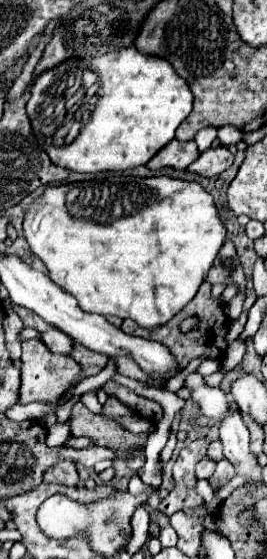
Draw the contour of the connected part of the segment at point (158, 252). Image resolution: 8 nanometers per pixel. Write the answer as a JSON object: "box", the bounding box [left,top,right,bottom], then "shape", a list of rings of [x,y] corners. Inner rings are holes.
{"box":[24,175,228,327],"shape":[[[160,175],[160,177],[112,177],[106,181],[80,181],[80,183],[66,183],[58,187],[48,187],[28,209],[24,217],[24,237],[28,239],[28,245],[36,257],[44,261],[44,265],[50,271],[50,279],[72,293],[78,299],[78,305],[88,311],[88,313],[98,313],[98,315],[116,315],[120,319],[134,319],[142,327],[160,327],[168,323],[180,309],[184,309],[190,299],[198,293],[198,287],[206,279],[216,255],[220,253],[220,247],[224,245],[228,231],[224,227],[224,221],[220,217],[220,209],[216,207],[212,195],[196,181],[184,181],[178,177],[170,175]]]}

